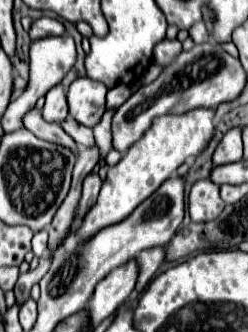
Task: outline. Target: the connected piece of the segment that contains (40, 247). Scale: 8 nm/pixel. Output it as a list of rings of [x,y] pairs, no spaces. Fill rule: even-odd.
[[[43,229],[43,231],[37,231],[33,237],[33,253],[37,257],[41,257],[45,253],[45,249],[47,249],[47,231]]]

